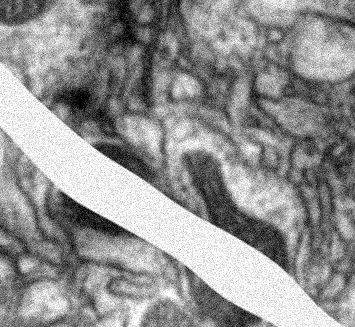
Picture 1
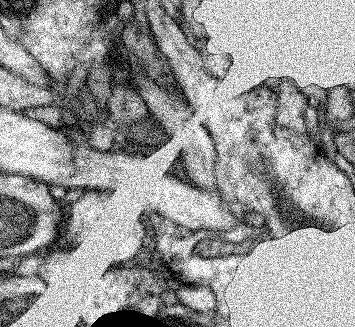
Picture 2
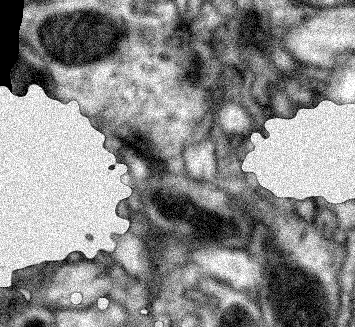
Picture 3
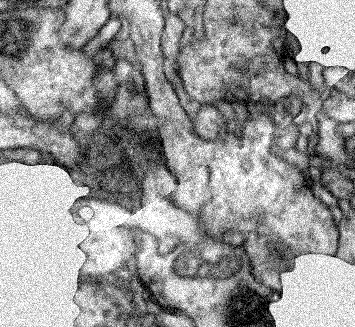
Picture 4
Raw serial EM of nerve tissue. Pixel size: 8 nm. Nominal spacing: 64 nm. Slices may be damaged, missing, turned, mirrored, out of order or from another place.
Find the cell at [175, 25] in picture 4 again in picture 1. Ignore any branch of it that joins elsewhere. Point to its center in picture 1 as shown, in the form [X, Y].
[164, 59]

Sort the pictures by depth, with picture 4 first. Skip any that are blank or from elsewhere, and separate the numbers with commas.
4, 2, 1, 3

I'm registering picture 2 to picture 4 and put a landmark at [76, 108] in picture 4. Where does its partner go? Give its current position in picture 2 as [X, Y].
[87, 58]

